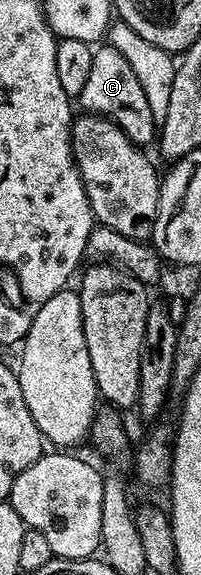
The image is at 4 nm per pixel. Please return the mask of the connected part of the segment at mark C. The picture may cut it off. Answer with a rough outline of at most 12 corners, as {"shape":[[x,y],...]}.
{"shape":[[114,46],[92,54],[78,101],[135,145],[158,122],[134,67]]}

